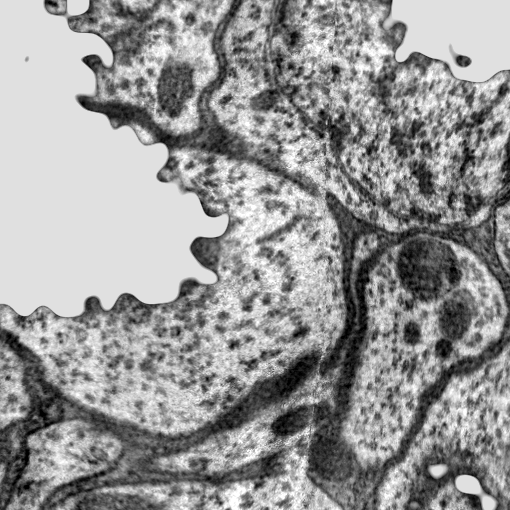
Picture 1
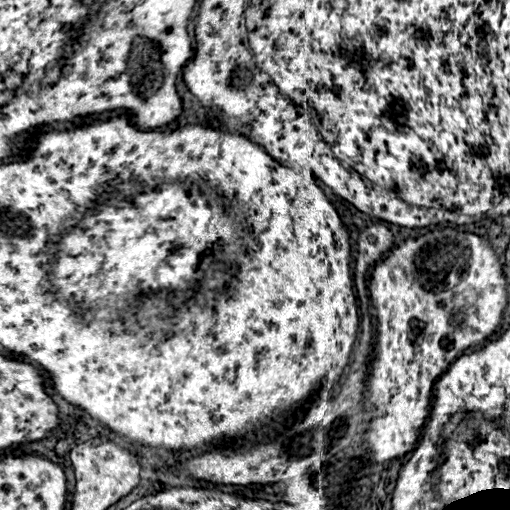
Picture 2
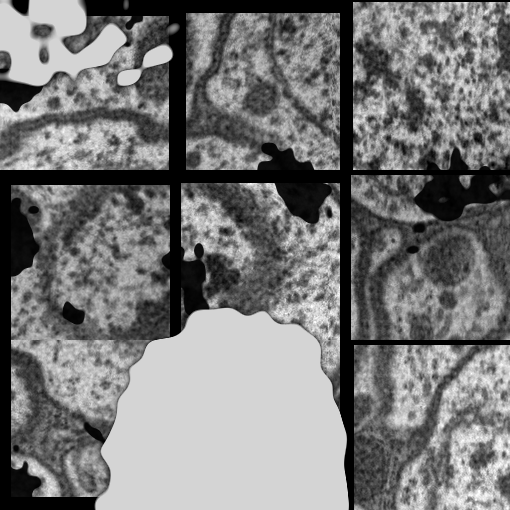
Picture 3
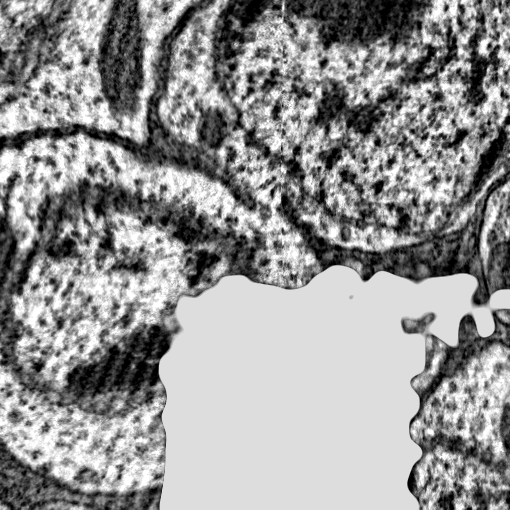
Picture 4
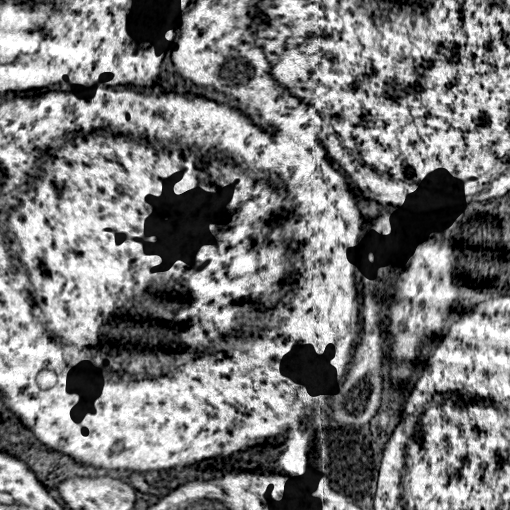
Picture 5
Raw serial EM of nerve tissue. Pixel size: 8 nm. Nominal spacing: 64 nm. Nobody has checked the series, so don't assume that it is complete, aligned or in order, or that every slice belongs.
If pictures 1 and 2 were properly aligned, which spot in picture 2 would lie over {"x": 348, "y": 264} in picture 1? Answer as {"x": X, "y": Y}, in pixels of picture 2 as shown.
{"x": 348, "y": 257}

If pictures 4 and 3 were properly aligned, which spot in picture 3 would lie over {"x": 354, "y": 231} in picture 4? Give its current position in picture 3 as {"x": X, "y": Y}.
{"x": 403, "y": 206}

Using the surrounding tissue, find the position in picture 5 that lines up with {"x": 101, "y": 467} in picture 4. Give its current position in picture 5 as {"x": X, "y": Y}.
{"x": 130, "y": 435}

